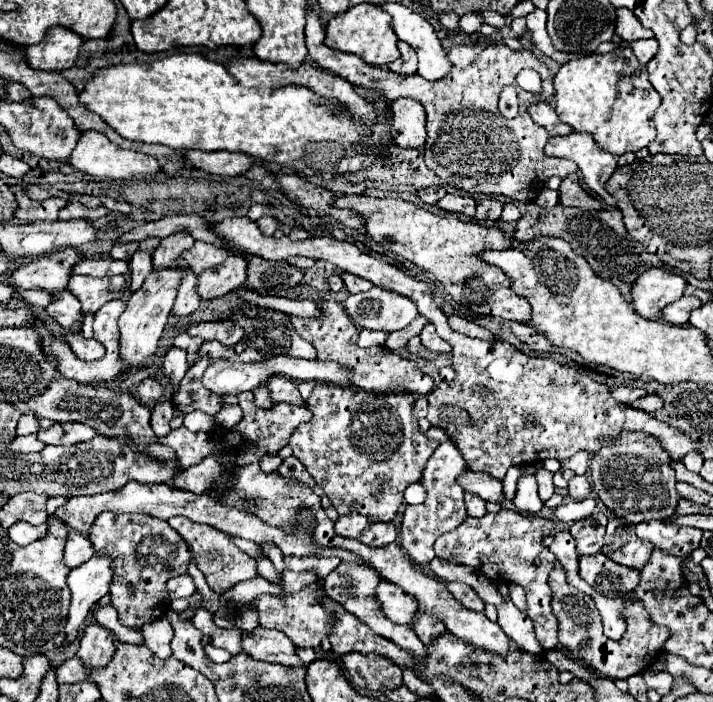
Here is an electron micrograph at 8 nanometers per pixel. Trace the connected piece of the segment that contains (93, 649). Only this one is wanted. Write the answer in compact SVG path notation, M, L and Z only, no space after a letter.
M100 624L86 626L80 640L80 650L76 654L86 666L86 670L92 672L96 668L108 666L114 652L116 652L116 644L110 630L104 630L104 626Z

